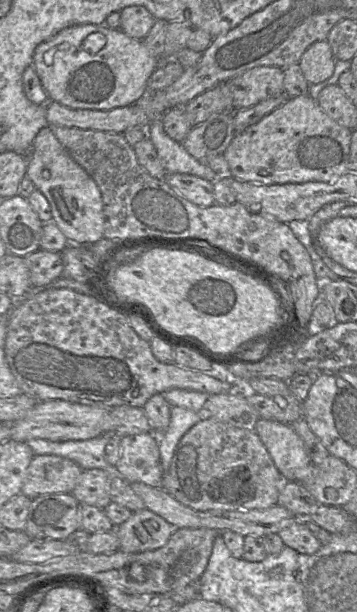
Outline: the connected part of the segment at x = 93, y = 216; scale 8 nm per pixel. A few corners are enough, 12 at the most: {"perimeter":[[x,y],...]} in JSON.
{"perimeter":[[50,127],[26,176],[71,244],[104,238],[100,189]]}

